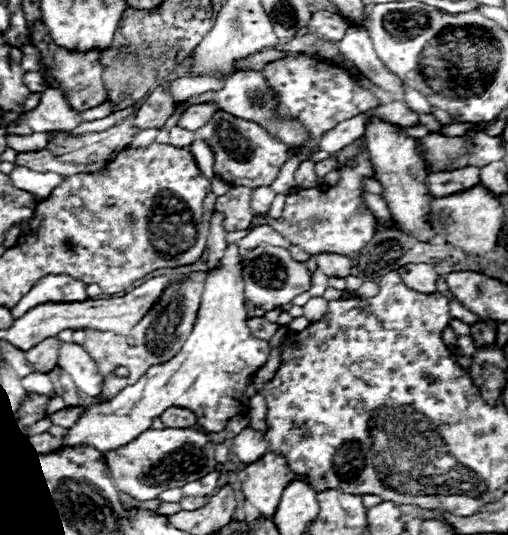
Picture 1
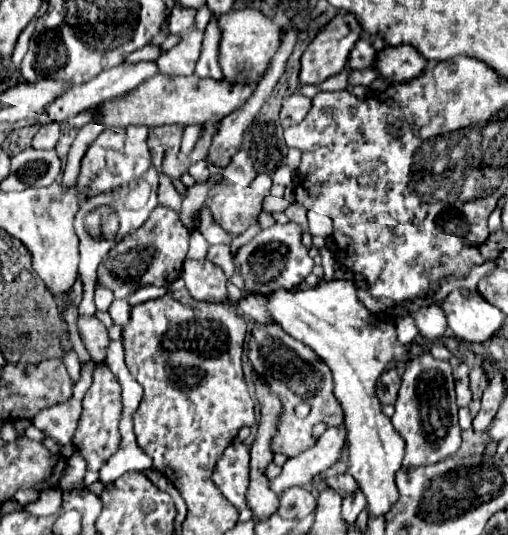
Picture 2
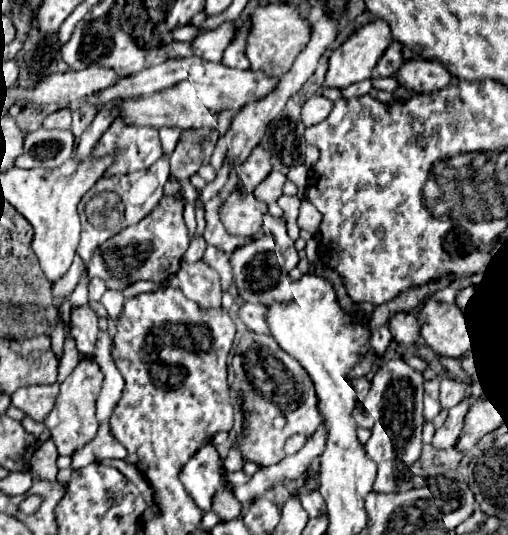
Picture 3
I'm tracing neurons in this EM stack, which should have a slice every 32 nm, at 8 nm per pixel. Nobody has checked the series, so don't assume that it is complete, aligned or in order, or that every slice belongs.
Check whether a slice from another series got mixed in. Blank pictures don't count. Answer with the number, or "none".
none

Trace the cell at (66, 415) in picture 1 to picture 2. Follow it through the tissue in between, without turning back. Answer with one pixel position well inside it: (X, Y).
(352, 508)

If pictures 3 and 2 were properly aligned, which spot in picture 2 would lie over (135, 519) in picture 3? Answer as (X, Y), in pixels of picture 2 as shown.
(171, 525)

